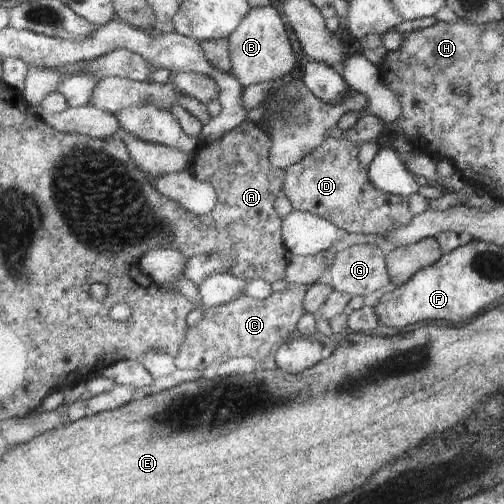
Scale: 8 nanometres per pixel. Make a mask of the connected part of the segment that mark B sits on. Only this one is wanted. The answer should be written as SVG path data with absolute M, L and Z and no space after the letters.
M274 2L252 8L237 30L228 38L234 75L244 87L269 81L282 81L287 78L289 72L296 70L293 46L289 42L289 34L279 11L275 8Z

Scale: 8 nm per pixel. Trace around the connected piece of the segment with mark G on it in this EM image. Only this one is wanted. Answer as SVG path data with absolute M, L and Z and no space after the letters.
M373 245L348 246L347 249L337 252L334 256L324 281L326 280L334 290L346 292L351 297L366 294L369 296L391 282L386 263L386 251Z

